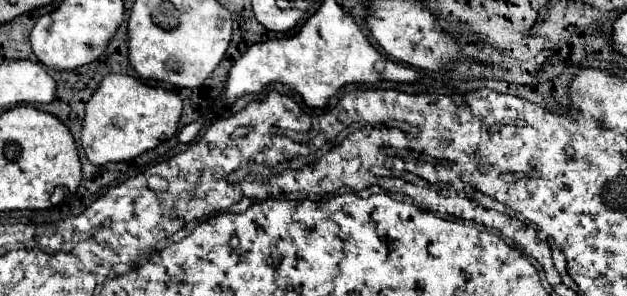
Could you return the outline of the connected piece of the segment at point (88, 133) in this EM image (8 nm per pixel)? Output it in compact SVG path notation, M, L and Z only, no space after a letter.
M125 73L107 75L85 109L81 143L87 159L93 165L105 165L111 161L127 161L149 149L155 149L161 139L175 135L181 109L183 103L173 91L149 87L137 77Z

